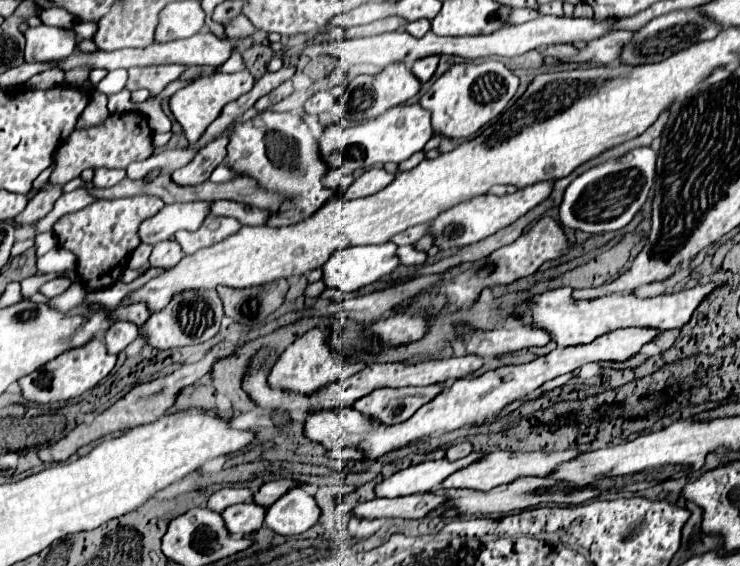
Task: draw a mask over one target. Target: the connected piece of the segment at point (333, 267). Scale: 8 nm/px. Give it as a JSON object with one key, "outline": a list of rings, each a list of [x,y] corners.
{"outline":[[[385,242],[379,246],[351,246],[351,248],[343,248],[331,254],[331,258],[325,262],[323,266],[323,282],[329,288],[337,288],[341,292],[353,292],[361,286],[373,284],[377,280],[381,280],[383,276],[391,274],[399,264],[399,256],[397,256],[397,244],[393,242]]]}

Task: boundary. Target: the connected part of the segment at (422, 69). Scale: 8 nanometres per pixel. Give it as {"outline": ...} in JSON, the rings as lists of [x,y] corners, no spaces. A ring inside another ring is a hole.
{"outline":[[[425,56],[423,60],[417,60],[417,62],[411,66],[411,70],[413,70],[413,74],[415,74],[421,82],[427,82],[427,80],[433,76],[437,64],[439,64],[439,56]]]}

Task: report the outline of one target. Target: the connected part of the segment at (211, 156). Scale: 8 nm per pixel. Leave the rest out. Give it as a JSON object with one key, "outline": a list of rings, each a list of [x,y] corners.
{"outline":[[[223,134],[217,140],[213,140],[207,146],[203,146],[187,166],[177,168],[171,174],[171,180],[177,186],[197,186],[197,184],[203,184],[209,178],[211,170],[225,160],[225,154],[227,154],[225,146],[227,146],[227,142],[229,142],[229,138],[227,138],[227,134]]]}

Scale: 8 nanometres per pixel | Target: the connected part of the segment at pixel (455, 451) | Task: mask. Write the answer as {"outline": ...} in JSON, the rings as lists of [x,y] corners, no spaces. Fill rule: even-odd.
{"outline":[[[461,442],[461,444],[453,444],[453,446],[449,446],[447,448],[447,454],[445,454],[445,460],[461,460],[461,458],[465,458],[465,456],[469,456],[471,454],[471,444],[469,442]]]}

